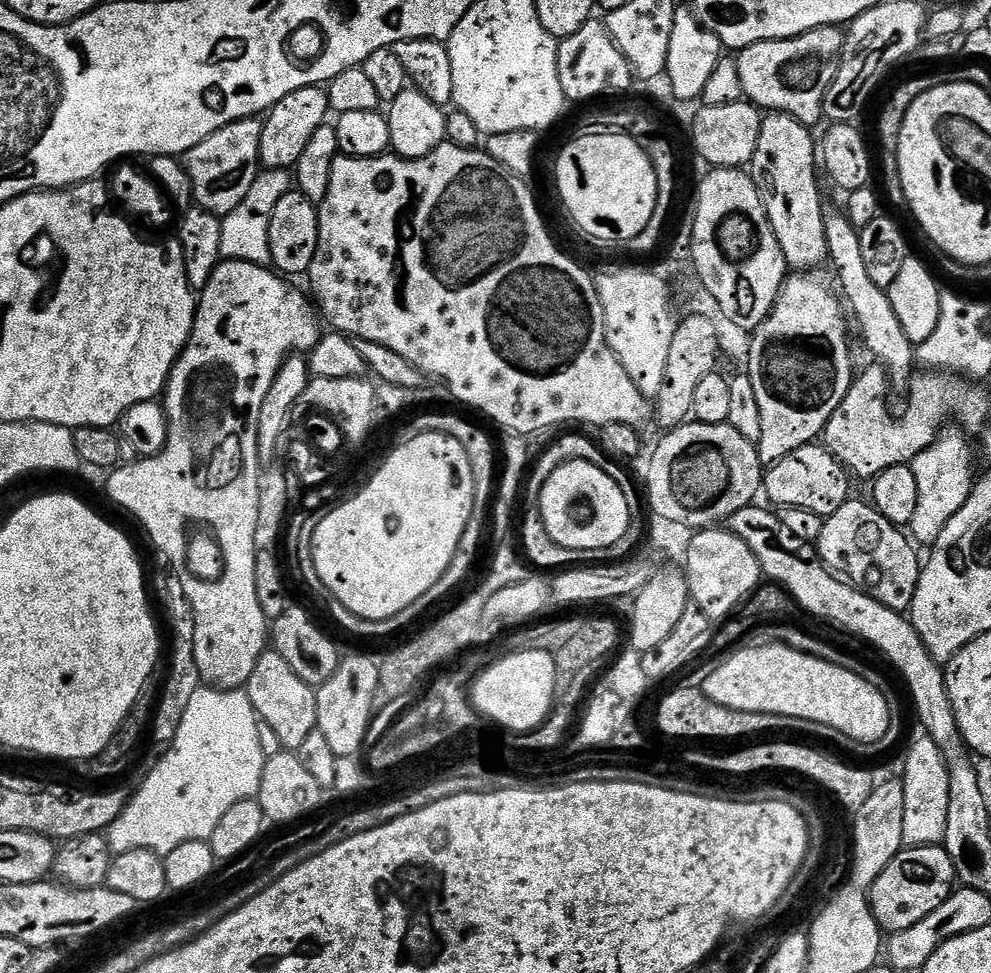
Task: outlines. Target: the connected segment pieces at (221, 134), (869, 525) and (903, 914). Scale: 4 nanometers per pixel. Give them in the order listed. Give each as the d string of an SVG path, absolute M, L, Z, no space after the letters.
M259 119L235 120L210 134L198 146L185 152L182 163L192 183L195 203L213 215L223 218L234 210L249 193L258 172L261 171L260 139L262 123Z
M850 498L834 514L826 517L822 526L822 534L815 542L816 550L820 553L821 560L837 574L843 574L855 587L873 596L878 602L882 602L887 608L893 608L895 612L903 613L911 609L912 599L916 593L916 587L920 581L921 557L916 557L917 549L913 541L907 535L904 536L897 525L891 524L887 518L871 503Z
M918 844L900 851L874 882L870 903L874 918L885 933L910 930L926 914L934 914L957 887L956 867L948 851L940 844Z

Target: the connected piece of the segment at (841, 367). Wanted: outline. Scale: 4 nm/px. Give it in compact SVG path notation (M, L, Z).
M800 270L789 275L771 314L751 333L746 375L754 382L758 397L762 438L756 448L765 466L813 443L823 433L830 414L838 410L838 402L846 398L854 379L852 348L848 345L850 320L841 297L834 288L832 293L827 278L820 274Z

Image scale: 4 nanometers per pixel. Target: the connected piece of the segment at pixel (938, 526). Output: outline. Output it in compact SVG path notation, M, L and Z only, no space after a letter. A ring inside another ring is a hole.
M945 427L936 441L911 462L914 479L918 481L918 507L914 509L910 536L917 545L935 544L938 534L946 530L946 522L950 522L950 518L954 518L954 514L958 514L958 510L966 506L966 498L970 498L974 475L972 476L972 448L967 439L969 437L962 434L959 427Z

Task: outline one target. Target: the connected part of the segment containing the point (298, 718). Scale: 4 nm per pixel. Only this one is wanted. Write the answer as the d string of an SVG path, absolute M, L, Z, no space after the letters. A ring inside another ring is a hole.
M266 650L258 658L258 666L254 666L254 674L250 674L246 691L250 702L254 706L257 717L266 721L278 734L281 749L299 750L302 742L310 735L310 730L316 728L318 718L318 702L316 701L316 688L302 682L282 654L274 650Z

